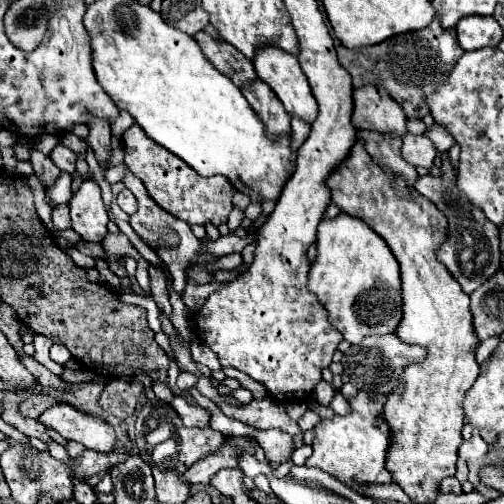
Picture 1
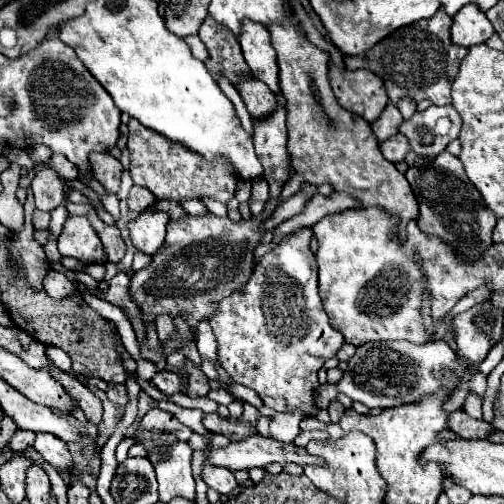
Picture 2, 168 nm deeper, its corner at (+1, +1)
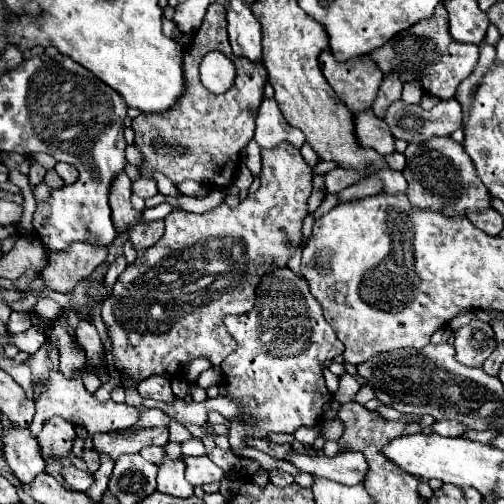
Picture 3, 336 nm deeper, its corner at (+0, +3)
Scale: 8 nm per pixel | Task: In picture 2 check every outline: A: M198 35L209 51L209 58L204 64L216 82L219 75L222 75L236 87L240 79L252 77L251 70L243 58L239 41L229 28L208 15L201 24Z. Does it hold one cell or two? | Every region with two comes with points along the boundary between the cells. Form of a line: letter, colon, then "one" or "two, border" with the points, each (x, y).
A: one

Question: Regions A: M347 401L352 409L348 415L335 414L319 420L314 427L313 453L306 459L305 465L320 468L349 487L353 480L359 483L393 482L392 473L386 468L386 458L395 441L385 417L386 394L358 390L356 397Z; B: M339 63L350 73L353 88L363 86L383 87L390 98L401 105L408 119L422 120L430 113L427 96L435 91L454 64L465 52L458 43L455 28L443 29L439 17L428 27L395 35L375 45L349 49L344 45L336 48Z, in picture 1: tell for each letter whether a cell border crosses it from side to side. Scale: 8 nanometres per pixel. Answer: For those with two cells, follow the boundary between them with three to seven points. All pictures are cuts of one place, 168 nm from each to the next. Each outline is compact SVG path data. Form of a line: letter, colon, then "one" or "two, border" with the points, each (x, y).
A: one
B: one

